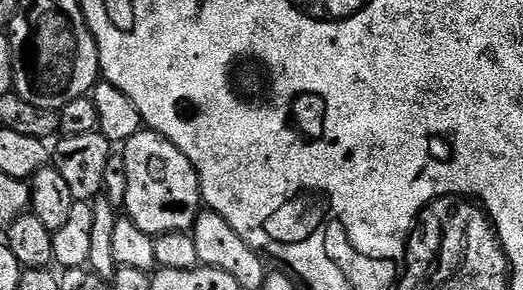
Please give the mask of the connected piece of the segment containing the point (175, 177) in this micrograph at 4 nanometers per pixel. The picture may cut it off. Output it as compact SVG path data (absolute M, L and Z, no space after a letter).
M142 131L123 146L126 165L127 193L122 205L127 216L149 237L188 233L196 228L196 219L202 212L202 186L196 168L174 143L160 133Z

